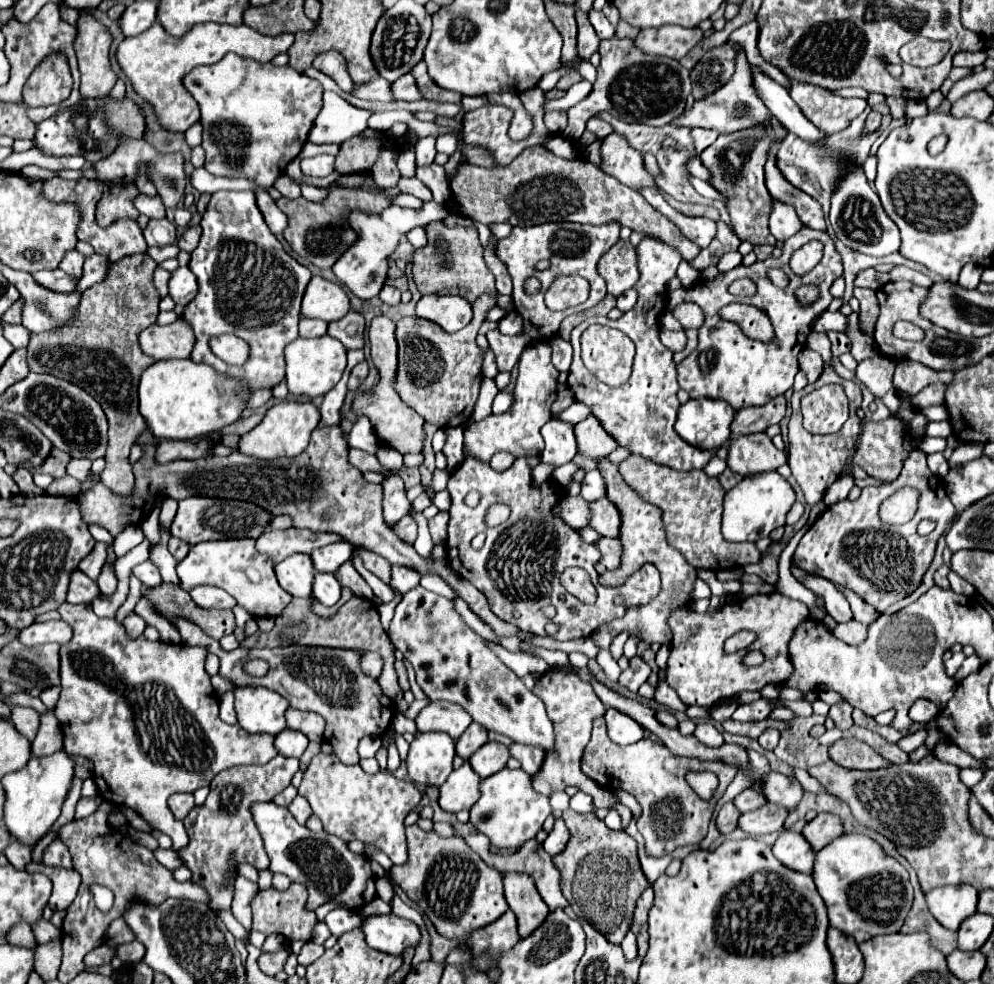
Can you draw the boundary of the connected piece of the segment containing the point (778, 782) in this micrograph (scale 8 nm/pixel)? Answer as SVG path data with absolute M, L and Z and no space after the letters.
M770 771L766 775L766 787L762 787L762 791L764 791L764 797L768 799L768 803L782 805L782 807L786 807L788 813L792 813L798 807L800 791L804 791L804 789L800 787L798 781L792 781L786 775Z

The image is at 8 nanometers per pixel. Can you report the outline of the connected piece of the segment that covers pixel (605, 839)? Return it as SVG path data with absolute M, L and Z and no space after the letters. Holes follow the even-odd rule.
M568 809L562 819L568 825L570 841L562 853L552 857L560 871L560 887L566 887L566 899L572 909L580 913L580 919L586 919L610 943L620 943L632 925L632 913L638 897L650 885L638 863L636 841L624 831L608 829L596 813L584 815ZM594 875L614 875L614 883L604 883L602 877Z

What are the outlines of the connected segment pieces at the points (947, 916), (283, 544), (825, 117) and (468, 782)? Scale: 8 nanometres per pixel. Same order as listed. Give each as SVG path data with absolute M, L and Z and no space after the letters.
M970 885L940 887L926 893L926 903L932 917L950 931L956 931L960 923L976 913L978 893Z
M290 527L286 531L264 531L256 539L256 549L260 553L266 553L274 563L280 563L282 559L294 555L294 553L310 553L316 547L324 547L330 543L340 541L340 535L334 533L314 533L306 529Z
M792 81L790 97L798 103L802 113L826 133L844 131L852 123L852 119L858 117L868 105L866 99L846 99L832 95L822 87L794 83L794 81Z
M466 761L460 769L454 769L446 779L446 783L440 787L438 805L442 807L442 811L448 811L448 813L470 809L480 797L478 785L480 785L480 779Z

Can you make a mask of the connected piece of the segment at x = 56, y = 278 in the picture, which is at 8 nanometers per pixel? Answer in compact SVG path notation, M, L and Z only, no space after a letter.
M54 269L54 271L36 271L32 273L34 281L50 291L62 291L62 293L72 293L76 287L76 279L70 279L64 271Z

